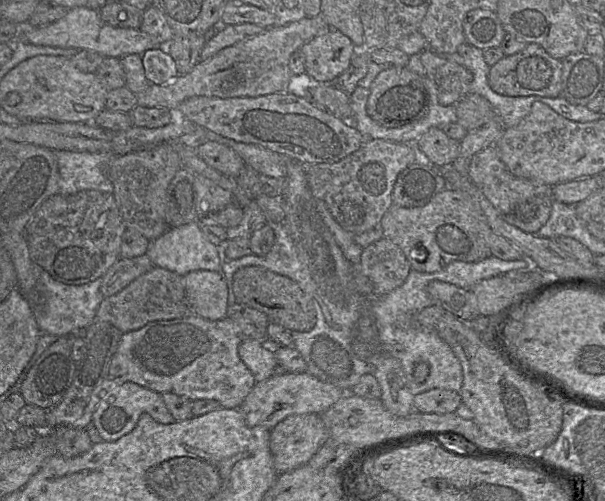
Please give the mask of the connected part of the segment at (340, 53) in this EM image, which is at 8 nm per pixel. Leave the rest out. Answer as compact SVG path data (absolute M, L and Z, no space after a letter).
M329 28L300 49L305 57L305 72L318 83L334 83L357 50L364 48L358 48L341 31Z

